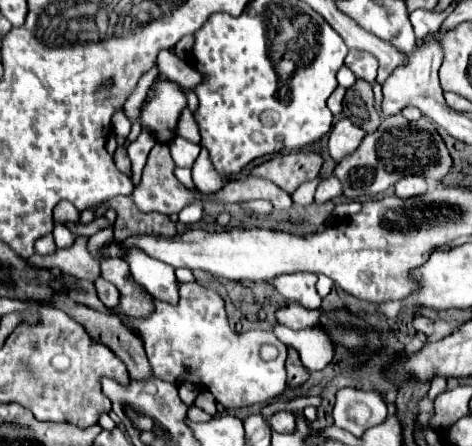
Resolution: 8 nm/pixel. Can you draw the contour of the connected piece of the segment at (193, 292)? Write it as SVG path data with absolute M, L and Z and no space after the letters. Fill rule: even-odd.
M180 283L180 303L176 307L156 301L156 311L148 319L134 319L132 323L140 331L148 361L158 379L170 381L174 385L180 385L184 381L198 383L208 389L226 409L264 403L272 397L278 397L286 387L284 363L288 347L280 343L274 333L268 331L250 330L236 333L234 329L230 329L220 295L212 289L200 287L198 283Z

